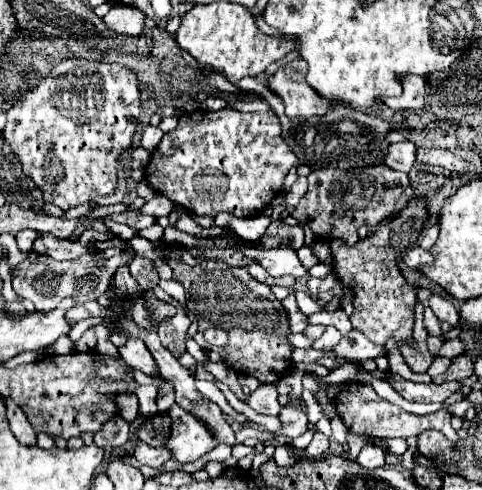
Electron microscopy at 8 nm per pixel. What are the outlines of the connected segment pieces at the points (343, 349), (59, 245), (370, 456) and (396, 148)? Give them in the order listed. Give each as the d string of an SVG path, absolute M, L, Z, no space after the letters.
M357 329L349 331L335 347L323 349L323 351L335 353L337 357L343 357L347 361L351 361L351 359L365 361L365 359L373 359L373 357L379 357L381 355L381 347L379 345L373 345L371 341L367 341Z
M47 235L45 241L39 241L37 245L33 245L35 251L41 251L41 253L47 253L51 255L53 259L75 259L75 255L85 255L89 253L85 245L81 243L71 243L71 241L65 241L65 239L57 239L53 235Z
M367 443L361 453L357 455L357 463L363 465L365 469L375 469L375 467L381 467L385 465L385 451L375 445L375 443Z
M393 143L389 147L389 157L385 157L387 167L401 171L401 173L409 173L413 169L417 157L417 147L413 143Z

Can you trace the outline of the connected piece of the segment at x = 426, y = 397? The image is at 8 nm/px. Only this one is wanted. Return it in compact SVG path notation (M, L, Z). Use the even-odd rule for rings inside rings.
M389 377L389 383L401 397L405 397L407 401L415 401L415 403L441 403L449 395L459 391L459 387L461 387L461 383L455 383L455 381L441 383L441 385L435 385L435 383L425 385L425 383L405 381L401 377Z

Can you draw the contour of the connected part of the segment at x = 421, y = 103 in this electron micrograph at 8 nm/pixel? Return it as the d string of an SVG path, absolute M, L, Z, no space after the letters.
M405 77L403 95L391 97L389 101L385 101L385 105L391 107L393 111L401 111L401 109L419 111L425 107L425 87L427 83L423 77Z

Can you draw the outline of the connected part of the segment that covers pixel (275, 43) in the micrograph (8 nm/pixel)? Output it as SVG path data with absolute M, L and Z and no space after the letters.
M225 1L195 5L193 9L189 9L181 19L175 41L183 51L197 59L201 75L209 75L213 71L223 75L231 83L237 83L243 77L255 77L263 73L271 63L283 59L295 49L295 43L291 39L275 39L263 35L255 27L253 15L247 7Z

